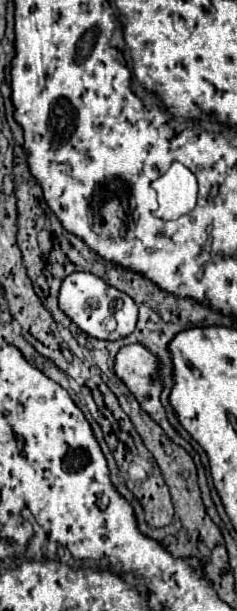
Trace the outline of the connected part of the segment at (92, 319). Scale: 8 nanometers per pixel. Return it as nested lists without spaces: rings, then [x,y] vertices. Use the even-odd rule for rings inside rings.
[[[76,271],[62,281],[58,307],[90,337],[100,341],[116,341],[130,335],[136,329],[138,307],[136,303],[122,291],[106,285],[100,277],[84,271]],[[108,319],[116,319],[116,325],[108,327]]]

